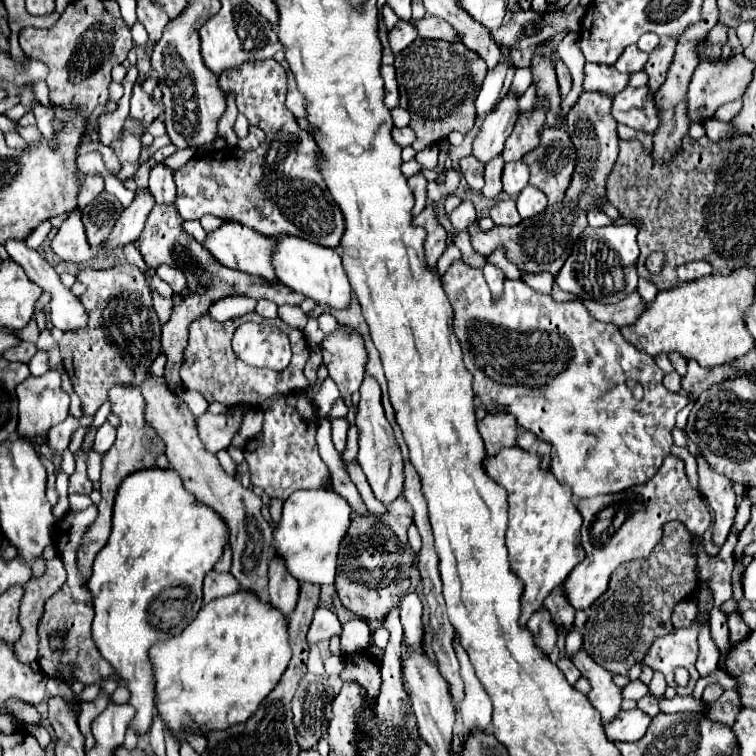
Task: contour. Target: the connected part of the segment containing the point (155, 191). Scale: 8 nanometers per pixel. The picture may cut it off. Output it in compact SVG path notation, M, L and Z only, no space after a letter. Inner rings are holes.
M158 164L150 172L150 194L156 204L174 204L176 200L176 184L174 174L164 164Z

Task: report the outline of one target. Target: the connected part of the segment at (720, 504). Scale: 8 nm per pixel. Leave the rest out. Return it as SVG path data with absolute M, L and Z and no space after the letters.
M700 452L696 460L698 460L698 490L702 498L708 500L714 512L714 544L722 546L736 516L736 494L732 490L732 480L728 480L724 474L712 472L712 468L708 468L708 462Z

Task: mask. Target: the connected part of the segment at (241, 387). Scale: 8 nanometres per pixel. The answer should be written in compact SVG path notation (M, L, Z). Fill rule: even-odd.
M250 312L246 316L232 318L228 322L214 322L208 314L204 314L200 320L190 324L190 338L188 338L188 346L184 350L184 364L180 366L180 378L182 378L184 388L198 390L208 402L222 402L226 406L242 404L242 406L260 408L274 396L288 394L292 390L308 386L308 380L302 370L304 370L304 364L310 356L310 350L308 350L308 342L304 338L302 330L290 328L280 318L268 320L268 324L272 324L272 326L280 326L280 328L286 326L286 334L290 338L294 356L292 356L288 368L284 368L282 372L266 370L266 368L252 368L252 366L244 364L232 350L234 330L246 320L258 320L258 314Z

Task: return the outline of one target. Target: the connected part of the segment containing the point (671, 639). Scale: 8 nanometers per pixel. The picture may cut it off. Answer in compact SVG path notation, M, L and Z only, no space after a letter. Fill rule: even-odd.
M698 614L698 622L688 630L674 630L672 634L666 634L662 638L656 638L654 644L648 648L648 654L644 656L646 666L650 666L654 672L662 672L666 678L666 684L676 688L678 696L690 696L694 692L694 686L700 678L696 670L696 658L698 658L698 630L702 624L702 616ZM684 666L690 672L690 682L686 688L676 686L674 682L674 668Z

